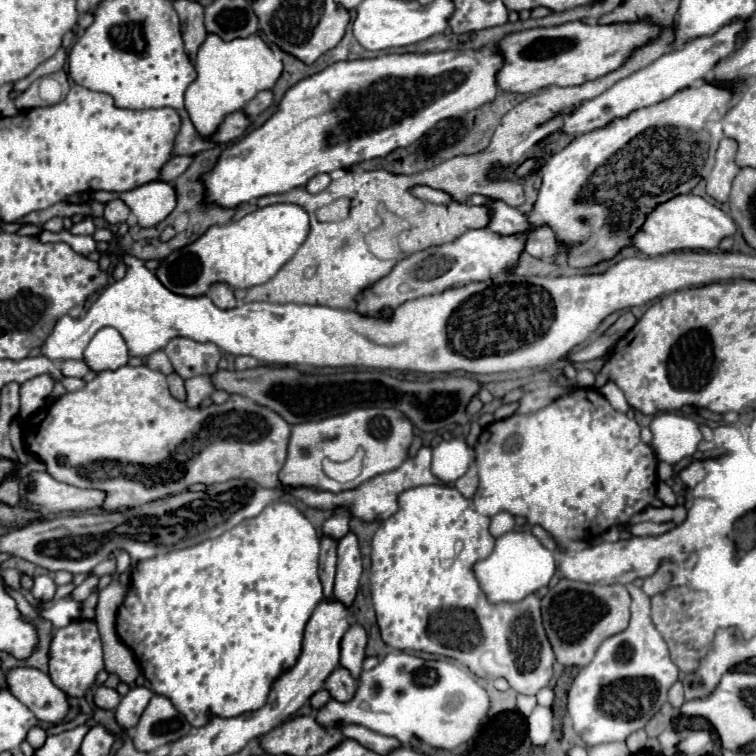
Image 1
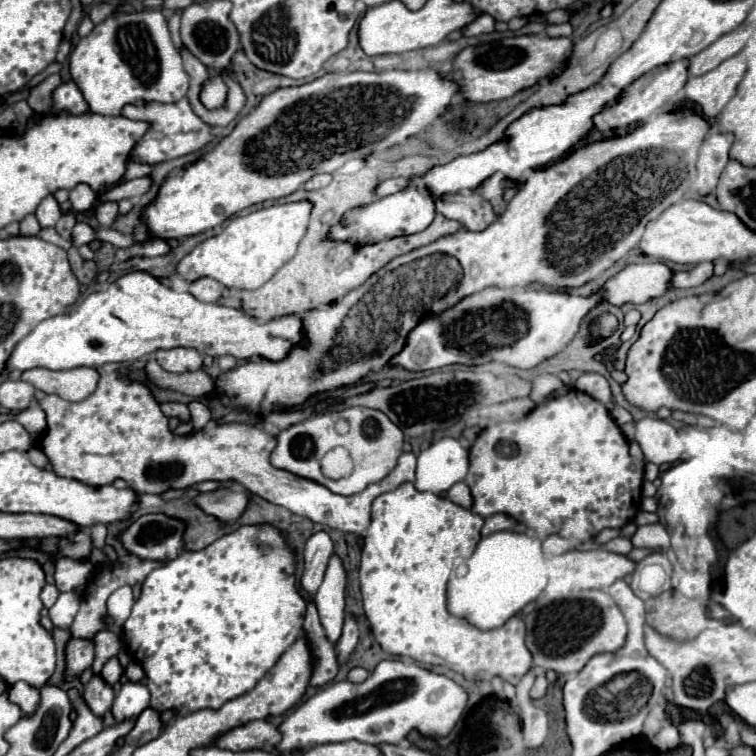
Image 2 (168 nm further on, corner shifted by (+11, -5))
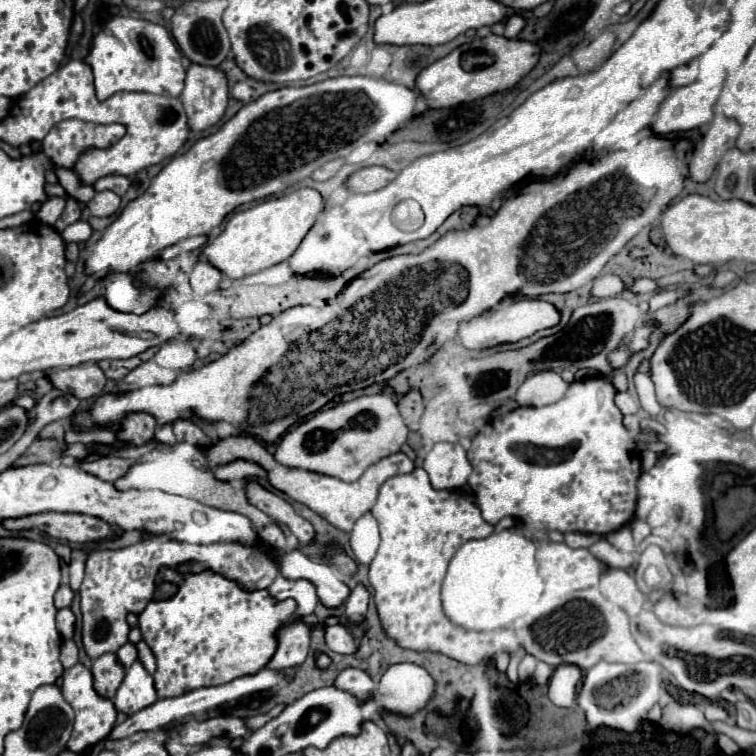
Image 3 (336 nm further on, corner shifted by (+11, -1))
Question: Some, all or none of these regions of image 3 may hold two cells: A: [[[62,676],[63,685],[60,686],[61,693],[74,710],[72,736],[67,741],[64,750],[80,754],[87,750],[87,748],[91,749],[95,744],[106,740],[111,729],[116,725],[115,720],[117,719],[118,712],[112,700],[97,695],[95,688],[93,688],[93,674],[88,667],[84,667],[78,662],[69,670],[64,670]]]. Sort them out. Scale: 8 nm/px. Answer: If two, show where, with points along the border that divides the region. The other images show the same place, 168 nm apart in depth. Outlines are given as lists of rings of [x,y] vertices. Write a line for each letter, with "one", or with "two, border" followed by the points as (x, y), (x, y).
A: one

